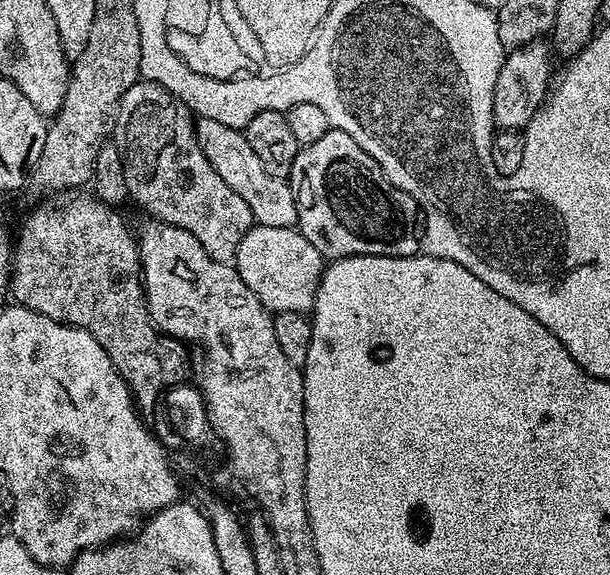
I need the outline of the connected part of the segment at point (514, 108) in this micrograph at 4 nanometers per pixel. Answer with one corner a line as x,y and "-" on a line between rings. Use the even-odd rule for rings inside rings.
537,42
527,44
521,48
513,48
507,53
508,56
500,64
500,69
495,69
492,87
490,89
490,107
492,110
491,123
500,130
524,130
527,129
531,120
537,119
540,107
544,104
544,95
548,92
548,83
553,83
554,72
552,76
552,56
554,52
547,43

